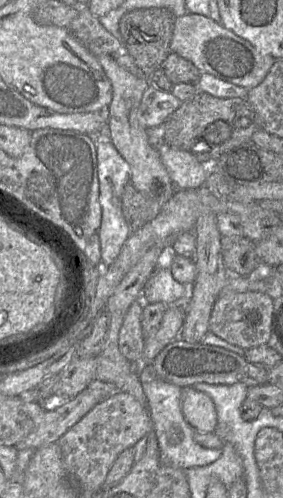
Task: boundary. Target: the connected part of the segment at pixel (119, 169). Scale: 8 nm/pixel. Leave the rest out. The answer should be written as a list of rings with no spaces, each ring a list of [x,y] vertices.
[[[96,138],[97,165],[100,190],[102,220],[99,229],[101,268],[109,267],[119,255],[123,244],[133,233],[122,212],[121,199],[125,186],[130,182],[131,169],[129,164],[118,152],[110,138]]]

